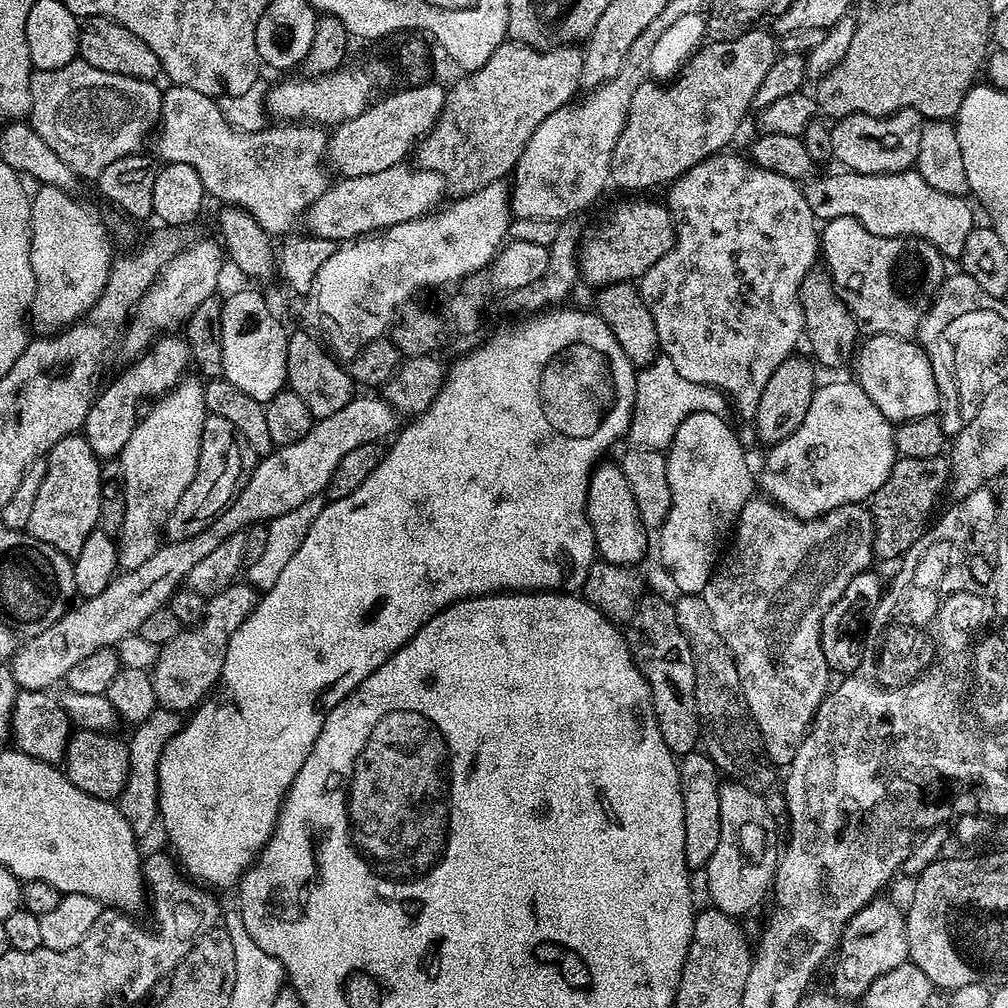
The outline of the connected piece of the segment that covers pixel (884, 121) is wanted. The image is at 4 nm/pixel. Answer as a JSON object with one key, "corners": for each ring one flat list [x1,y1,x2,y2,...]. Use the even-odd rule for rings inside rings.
{"corners":[[903,108,892,116,843,116,831,125,832,154,849,172,877,176,887,172,907,172,918,158,918,144,922,142,925,117,913,108]]}

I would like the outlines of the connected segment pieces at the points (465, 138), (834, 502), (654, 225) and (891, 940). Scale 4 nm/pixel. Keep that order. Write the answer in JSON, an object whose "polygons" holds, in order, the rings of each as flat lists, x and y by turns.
{"polygons":[[[503,42,484,66,461,75,461,80,452,89,447,89,444,108,440,111,436,127,431,128,414,149,415,163,438,173,445,185,451,191,453,188,456,194,476,192,479,188,490,186,495,180,504,180,515,169,534,130,538,130,538,126,542,126,542,122,554,114,554,110,563,108,577,95,576,87,582,84,583,57,583,51,576,46,541,50,528,44]],[[836,380,833,384,821,383,817,387,815,394,812,396,810,402,810,410,806,410,806,418,802,418,802,426,798,426,798,430,794,430,794,434,790,434,782,442,771,445,767,449,768,457,764,460,764,473,759,473,758,480,764,483,764,488,769,497,775,500,781,508,787,510,790,514,794,514,802,518,803,520,814,520,821,516,825,516,830,510,835,508,841,508,847,504,859,504,867,501,872,497,877,490,882,486,882,482,886,482,886,478,890,474,892,465,896,463,898,459,898,453,896,451,896,443,892,437,894,431,893,421,887,420,882,414,882,410,878,410,878,406,874,406,874,402,870,402,870,398,866,394,866,390,858,382,852,384,848,380]],[[628,200,620,204,579,245,579,275,583,283,603,286,639,281,676,242,676,225,663,203]],[[872,898,865,908,860,908,843,925,838,951,835,953,836,973,832,976,831,991,845,1001,863,998,866,990,882,978,882,974,890,974,894,966,909,963,908,939,906,938,906,922,908,917,905,909,900,908,892,900]]]}

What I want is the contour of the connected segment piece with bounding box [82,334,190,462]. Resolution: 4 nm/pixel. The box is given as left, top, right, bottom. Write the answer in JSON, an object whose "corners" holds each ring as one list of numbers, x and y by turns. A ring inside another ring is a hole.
{"corners":[[164,334,152,341,143,352,131,361,132,364,117,380,99,389,98,395,92,401,90,410,86,414,86,422,82,429,85,440,90,442,90,450,100,457,101,461,108,462,119,457,121,450,126,446,130,434,138,423,136,407,140,400,147,396,159,398,172,391,181,380,185,379,187,368,190,368,188,343,179,335]]}

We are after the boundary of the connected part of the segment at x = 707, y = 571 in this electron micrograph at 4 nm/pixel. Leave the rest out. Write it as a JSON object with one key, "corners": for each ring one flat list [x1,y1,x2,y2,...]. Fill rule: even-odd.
{"corners":[[718,412,690,414,678,426,666,449,670,514,666,514,666,522,658,529,660,560,680,594,703,593,730,533,739,521,740,511,754,496,754,472,752,476,744,448,724,418]]}

